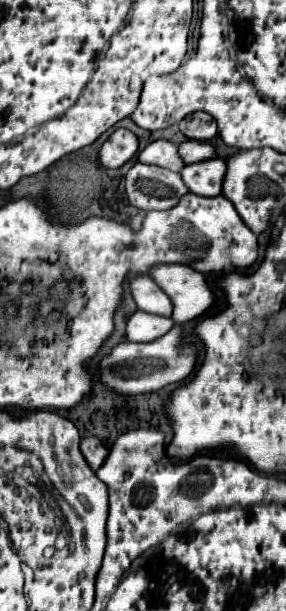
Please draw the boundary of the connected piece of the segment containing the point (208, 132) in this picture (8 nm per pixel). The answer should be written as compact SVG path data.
M192 113L180 121L180 131L188 139L196 141L210 141L216 135L216 121L208 113Z

